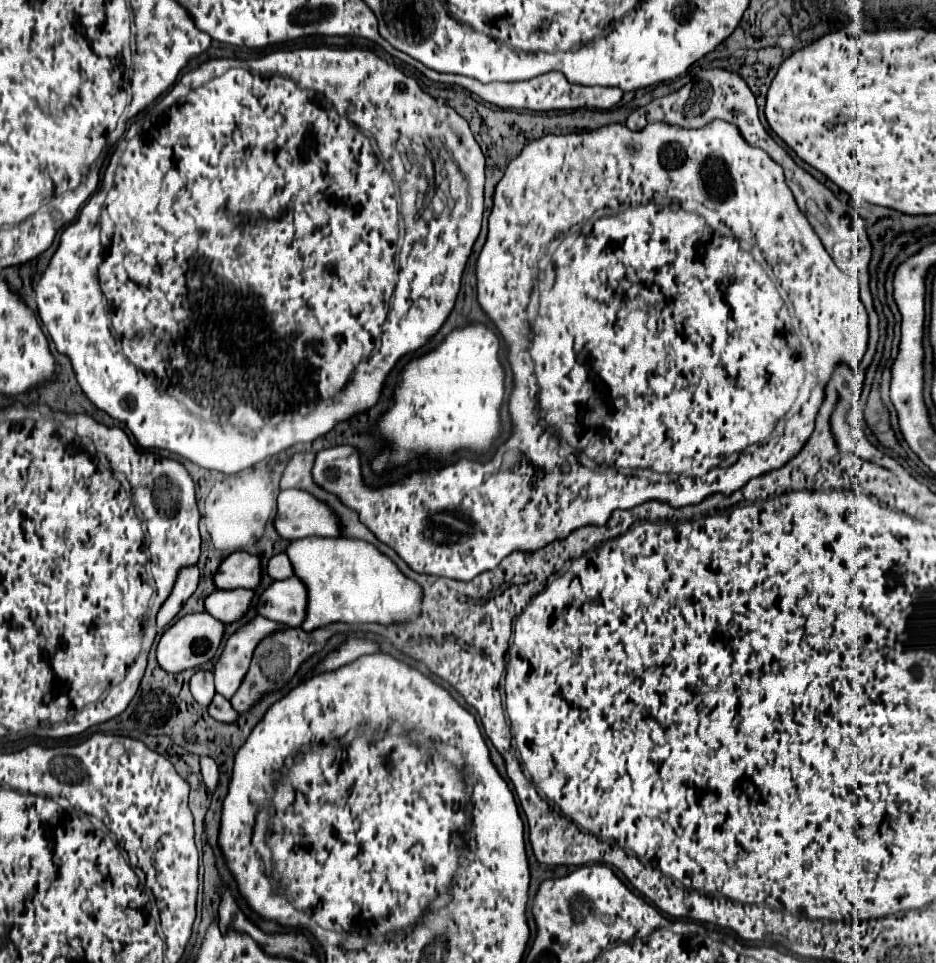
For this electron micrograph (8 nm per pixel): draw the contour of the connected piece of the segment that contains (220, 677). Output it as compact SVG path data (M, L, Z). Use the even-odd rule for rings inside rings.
M256 616L244 626L240 626L232 636L228 636L224 650L214 666L214 680L218 694L230 698L238 690L238 684L242 682L246 668L250 666L250 656L258 640L262 640L262 636L268 636L278 628L284 628L284 624Z

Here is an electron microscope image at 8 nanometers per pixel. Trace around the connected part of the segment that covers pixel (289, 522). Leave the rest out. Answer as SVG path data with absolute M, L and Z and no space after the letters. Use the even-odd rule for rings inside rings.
M282 490L274 518L276 532L286 540L308 536L338 536L338 518L330 508L304 490Z

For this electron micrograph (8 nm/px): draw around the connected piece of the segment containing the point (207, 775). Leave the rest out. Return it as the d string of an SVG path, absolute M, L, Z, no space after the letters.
M202 756L200 758L200 770L202 770L206 786L210 790L214 790L216 784L218 784L218 766L216 764L208 764L208 756Z

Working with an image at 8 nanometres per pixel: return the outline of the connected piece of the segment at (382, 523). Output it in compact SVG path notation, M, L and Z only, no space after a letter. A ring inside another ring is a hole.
M716 120L714 124L708 124L706 128L698 128L698 130L682 130L682 128L674 128L674 126L668 126L668 124L648 124L642 132L630 132L624 124L610 124L610 126L604 126L604 128L598 128L598 130L592 130L592 132L580 132L580 134L566 134L566 136L548 134L548 136L544 136L544 138L540 138L540 140L534 140L534 142L526 144L524 150L520 152L520 156L514 158L514 160L508 164L508 168L506 168L506 172L504 172L504 178L502 178L502 180L498 182L498 186L496 186L494 208L492 208L492 214L490 214L490 220L488 220L488 240L486 240L486 244L484 244L482 252L480 252L480 258L478 258L478 264L476 264L476 276L478 276L478 302L480 302L480 306L492 316L492 320L498 322L498 330L500 330L502 336L506 336L508 346L510 346L510 356L508 356L508 358L510 358L510 364L512 364L512 370L514 370L514 382L516 382L516 388L514 388L514 392L512 392L512 396L510 396L510 414L512 414L512 422L514 422L514 434L510 436L510 440L508 440L506 444L502 444L502 446L496 450L496 454L494 454L486 464L482 464L480 460L462 458L460 462L450 464L450 466L446 466L446 468L442 468L442 470L438 470L438 472L430 472L430 474L426 474L426 472L422 472L422 474L416 472L416 474L412 474L412 476L408 476L408 478L404 478L404 480L400 480L400 482L396 482L396 484L388 484L388 486L378 488L378 490L368 488L368 486L360 480L360 460L358 460L358 452L356 452L352 446L334 446L334 448L322 450L322 452L316 454L316 460L314 460L314 466L312 466L312 478L314 478L314 482L316 482L320 488L324 488L326 492L336 494L344 506L348 506L350 510L354 510L354 512L358 514L360 522L362 522L380 542L384 542L386 546L390 546L390 548L392 548L414 572L418 572L418 574L434 574L434 576L444 576L444 578L454 578L454 580L464 580L464 582L466 582L466 580L472 580L474 576L478 576L478 574L482 574L482 572L486 572L486 570L496 568L496 566L500 564L500 560L506 558L506 556L508 556L510 552L514 552L514 550L536 550L536 548L542 548L544 544L550 544L550 542L556 540L556 538L566 538L568 532L580 528L582 524L598 524L598 526L600 526L600 524L606 524L606 520L610 518L610 514L612 514L616 508L634 508L636 504L642 504L642 502L652 500L652 498L670 502L672 506L678 506L678 508L680 508L680 506L688 506L688 504L698 504L700 500L704 500L706 496L710 496L710 494L714 494L714 492L722 492L722 494L732 494L732 492L736 492L736 490L742 488L750 478L756 478L756 476L762 476L764 472L770 472L770 470L774 470L774 468L780 468L782 464L786 464L786 460L790 460L790 458L802 448L802 444L810 438L810 434L812 434L812 430L814 430L814 418L816 418L818 406L820 406L820 402L822 402L822 398L824 398L824 386L826 386L826 382L828 382L828 378L830 378L834 366L836 366L838 362L848 362L852 368L858 368L860 362L862 362L862 358L864 358L866 346L868 346L868 315L864 304L860 302L859 288L851 288L848 286L844 274L836 268L834 260L832 260L830 254L824 250L820 238L816 236L816 232L814 232L812 226L808 224L806 216L800 212L800 208L798 208L798 204L796 204L796 200L794 200L790 188L786 186L782 168L780 168L774 160L770 160L770 156L766 156L766 152L762 152L760 148L750 148L750 144L746 144L746 142L742 140L740 132L738 132L732 124L726 124L726 122L722 122L722 120ZM598 212L602 212L604 216L596 218ZM724 226L728 226L728 230L732 232L732 236L720 236L720 234L716 234L716 232L719 232ZM562 243L565 244L566 248L566 264L560 264L560 252L564 252L560 249ZM542 261L552 261L552 263L548 264L548 268L544 270L544 273L541 272L539 274L543 275L542 280L540 280L542 316L536 318L536 324L534 324L534 340L532 340L532 344L530 344L530 322L528 322L528 318L526 318L526 308L528 308L528 302L530 302L530 296L532 296L534 280L538 280L538 264ZM558 264L560 264L560 268L562 268L562 280L558 280L558 276L554 276L554 274L560 270ZM542 418L544 418L550 426L554 426L554 428L560 426L562 432L564 432L564 436L566 436L566 440L568 440L572 446L576 446L578 450L586 452L586 454L596 462L596 466L594 466L594 468L582 466L580 460L578 460L578 456L576 456L576 452L572 452L572 454L568 454L566 458L562 458L562 456L560 456L562 440L558 440L560 438L555 436L554 432L550 432L550 430L546 430L546 426L542 426ZM510 452L514 452L516 456L522 454L522 460L520 460L516 466L504 464L504 456L510 454Z

